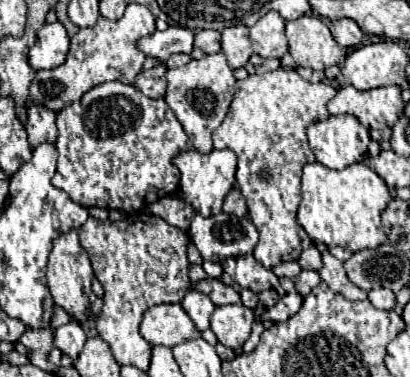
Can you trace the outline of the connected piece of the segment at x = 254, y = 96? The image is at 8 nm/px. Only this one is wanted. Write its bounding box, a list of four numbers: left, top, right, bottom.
[212,69,336,267]

